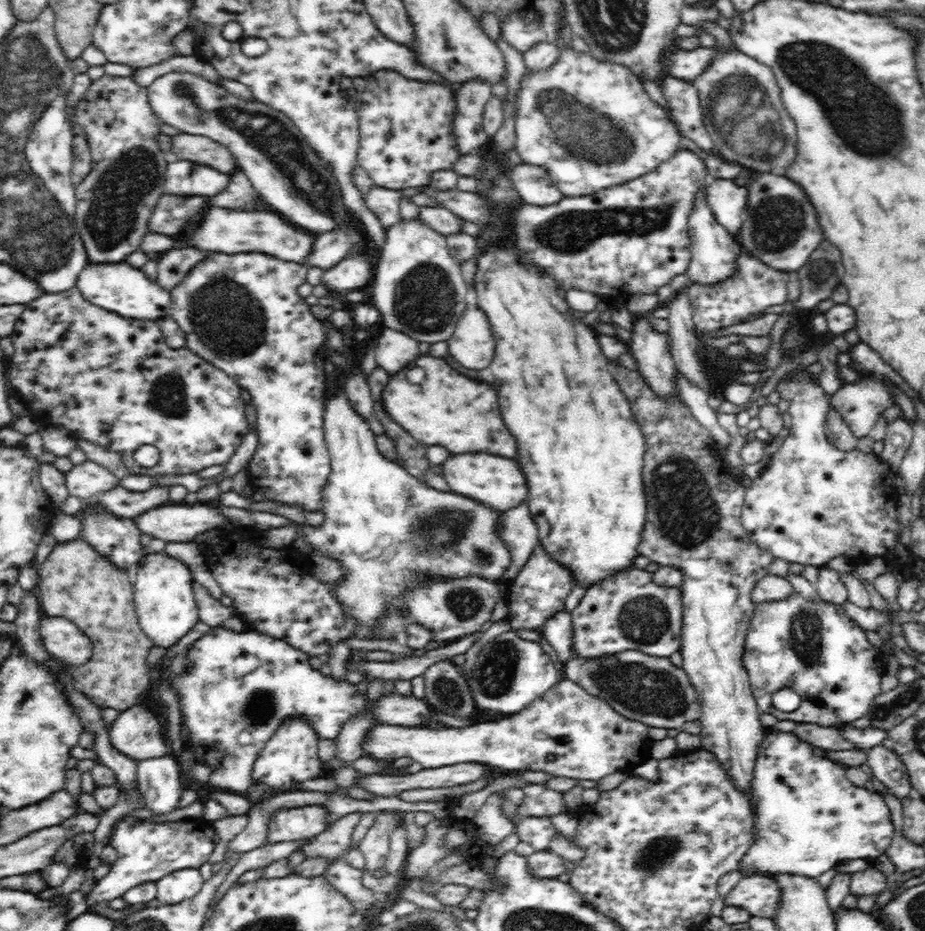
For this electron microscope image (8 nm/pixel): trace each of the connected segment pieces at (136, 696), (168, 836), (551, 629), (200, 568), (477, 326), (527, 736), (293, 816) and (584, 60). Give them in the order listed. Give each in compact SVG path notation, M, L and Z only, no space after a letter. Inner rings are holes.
M82 538L56 544L39 568L41 577L35 593L46 616L71 620L93 644L90 660L86 664L70 667L73 685L102 708L116 708L119 712L124 712L130 706L141 702L150 682L149 666L145 663L145 659L154 643L140 628L133 586L127 571L108 562Z
M135 817L127 821L114 824L109 839L110 844L117 850L118 860L111 864L110 872L94 884L92 892L85 896L88 907L122 898L125 892L148 882L156 882L186 868L200 869L212 854L220 836L206 818L181 819L164 823L148 823L139 819L134 823Z
M562 608L560 612L554 612L552 616L544 622L544 628L540 632L543 638L546 638L548 644L554 648L558 654L558 660L563 664L573 662L575 656L572 655L572 644L574 644L574 635L572 635L572 617L571 613Z
M194 541L170 542L165 544L164 552L188 566L194 583L198 582L205 586L206 590L214 596L221 596L223 590L217 583L217 580L214 580L210 569L207 567L201 548Z
M466 308L453 335L447 340L450 356L470 370L488 368L494 358L496 340L488 316L480 308Z
M559 680L549 691L534 700L529 707L500 722L472 723L464 728L454 727L405 727L373 723L362 738L362 753L382 761L407 757L422 768L442 768L452 764L480 763L489 768L501 768L514 773L546 772L556 778L598 781L614 772L631 773L651 757L653 741L648 737L648 726L618 714L605 700L588 694L581 686L568 680Z
M323 805L294 806L278 810L268 826L268 843L310 839L330 827Z
M563 46L561 56L550 68L544 68L544 70L538 70L538 72L526 70L526 73L521 80L520 89L516 96L516 138L514 148L524 163L544 167L550 177L552 177L554 184L562 192L563 197L588 196L590 192L596 192L596 190L602 190L602 188L613 188L618 186L618 184L630 182L634 178L644 176L650 170L654 170L660 163L665 162L666 159L682 148L680 133L678 133L673 121L668 117L668 112L648 97L648 93L644 91L640 78L624 65L600 62L595 60L590 54L576 52L573 48Z

